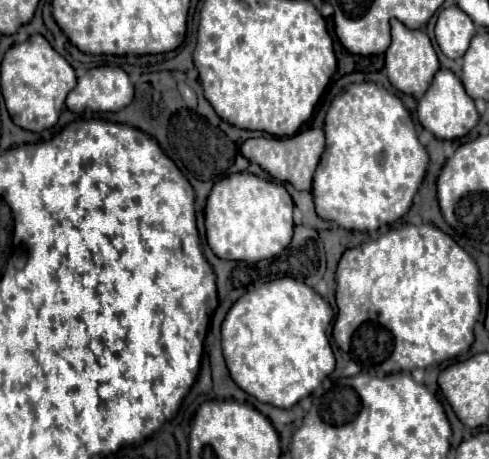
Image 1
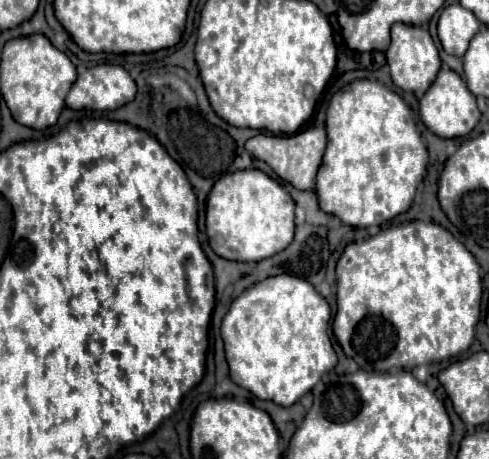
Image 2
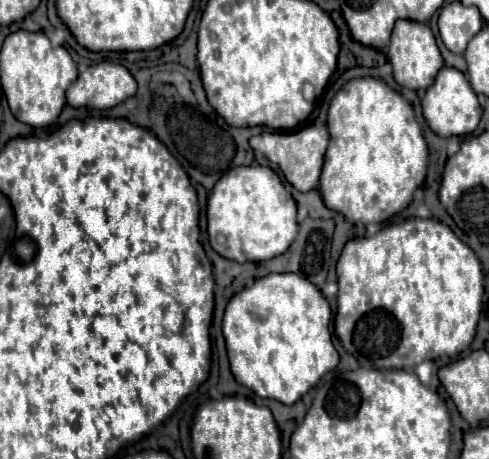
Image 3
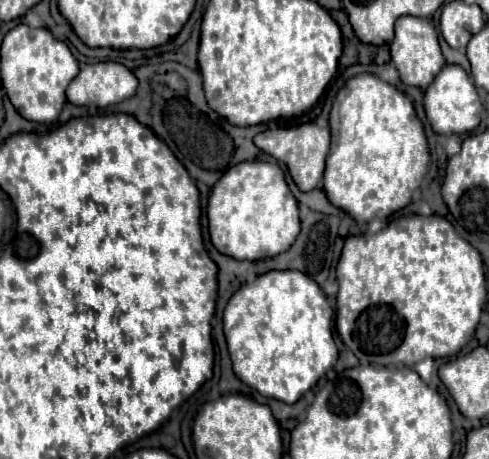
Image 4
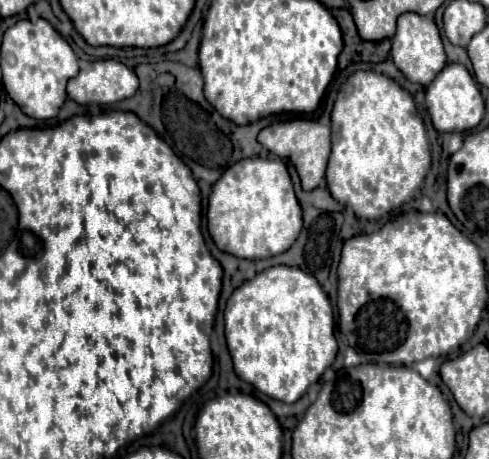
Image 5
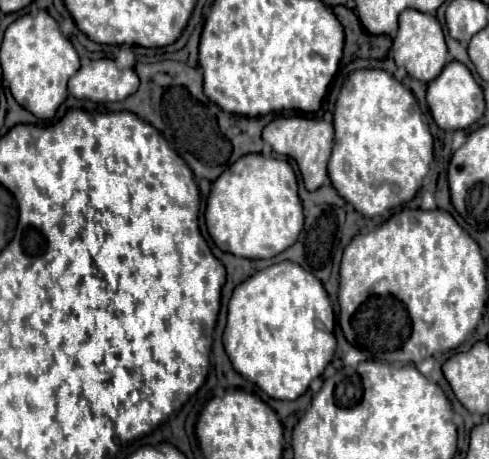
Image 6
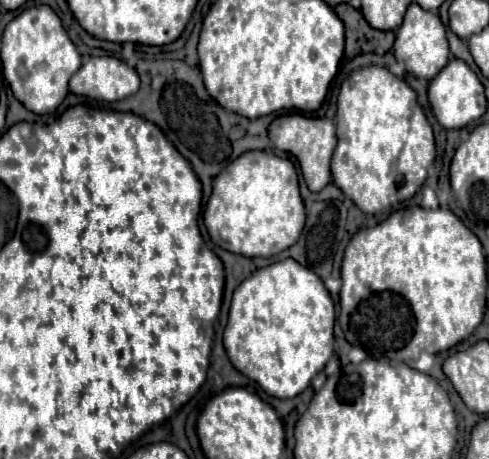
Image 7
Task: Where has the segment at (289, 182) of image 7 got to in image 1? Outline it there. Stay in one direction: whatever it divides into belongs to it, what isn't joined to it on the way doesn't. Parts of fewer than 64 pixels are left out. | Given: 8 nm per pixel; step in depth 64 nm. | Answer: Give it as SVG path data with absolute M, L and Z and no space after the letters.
M240 172L216 182L206 202L206 240L224 260L260 262L280 254L292 240L294 202L282 184Z

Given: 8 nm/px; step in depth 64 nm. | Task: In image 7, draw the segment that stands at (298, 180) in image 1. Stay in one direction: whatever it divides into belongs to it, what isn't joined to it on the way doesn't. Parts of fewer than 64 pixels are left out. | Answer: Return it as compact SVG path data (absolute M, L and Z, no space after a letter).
M286 114L272 120L268 126L268 138L274 142L278 150L290 152L298 158L302 176L310 192L322 190L330 182L330 158L336 148L336 128L334 122L328 118L306 118L300 114Z

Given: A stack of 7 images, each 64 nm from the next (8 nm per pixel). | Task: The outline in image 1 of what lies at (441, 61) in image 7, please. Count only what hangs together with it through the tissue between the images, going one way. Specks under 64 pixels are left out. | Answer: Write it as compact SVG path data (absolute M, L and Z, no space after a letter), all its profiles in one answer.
M394 20L392 22L392 44L386 50L386 72L388 72L390 84L404 94L422 98L438 70L440 70L440 62L438 62L438 56L432 48L430 38L426 36L426 32L410 30L404 24Z

